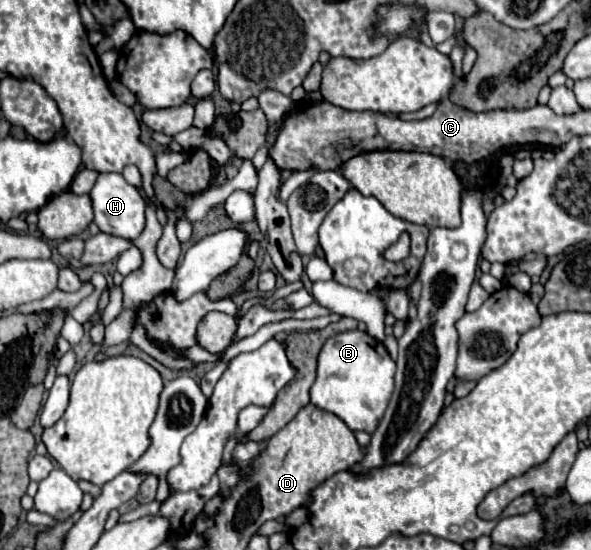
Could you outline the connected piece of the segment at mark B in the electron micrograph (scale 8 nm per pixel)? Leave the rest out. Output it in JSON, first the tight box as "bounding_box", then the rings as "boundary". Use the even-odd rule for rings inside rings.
{"bounding_box":[311,331,395,433],"boundary":[[[345,331],[329,337],[317,357],[317,379],[311,387],[311,403],[319,409],[335,413],[351,431],[373,433],[389,395],[393,393],[395,361],[389,357],[383,343],[363,331]]]}

